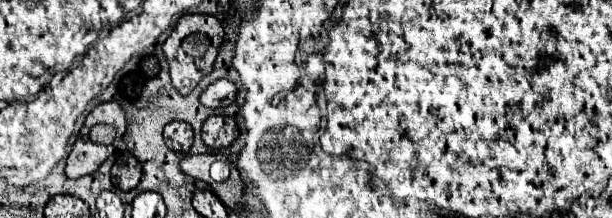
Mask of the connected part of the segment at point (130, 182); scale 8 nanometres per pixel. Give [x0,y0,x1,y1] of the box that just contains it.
[112,153,142,191]

